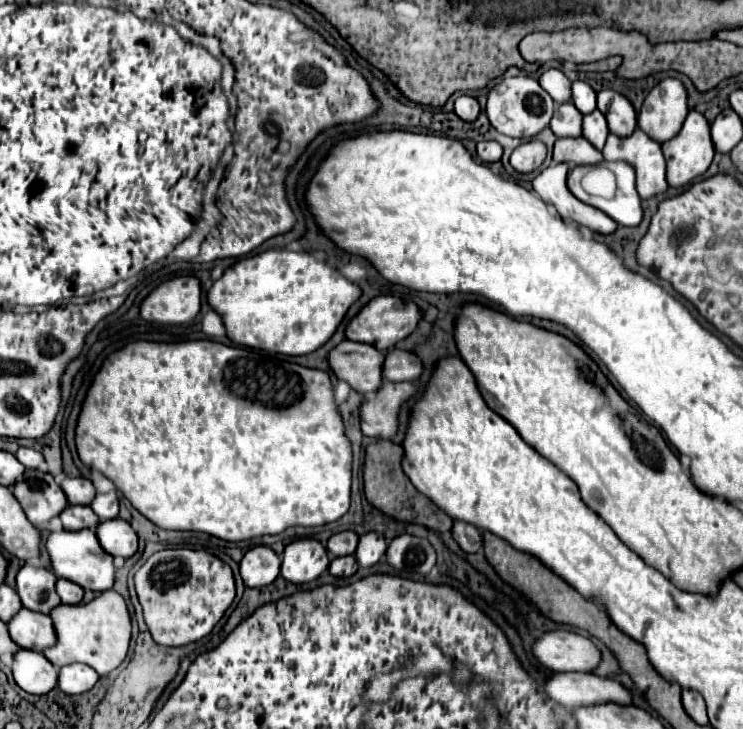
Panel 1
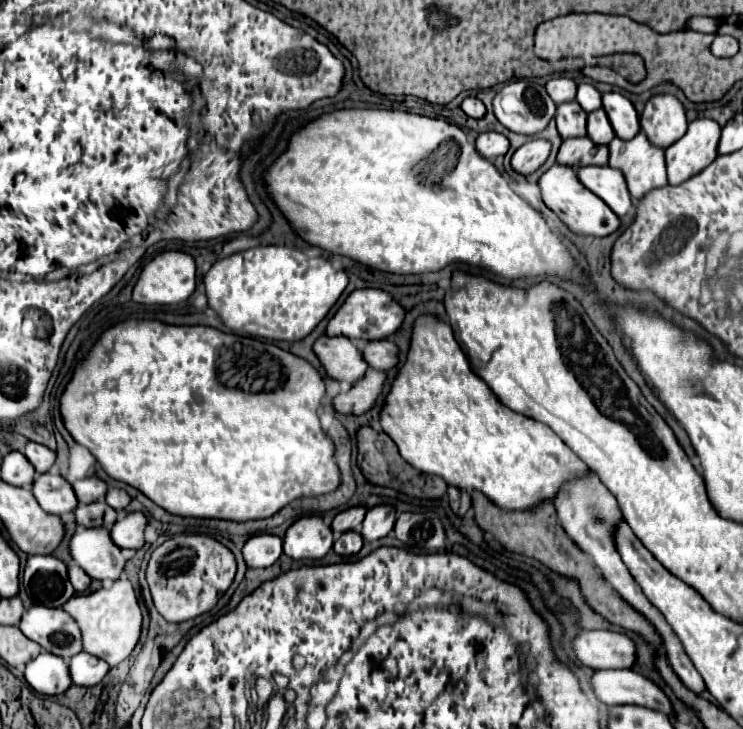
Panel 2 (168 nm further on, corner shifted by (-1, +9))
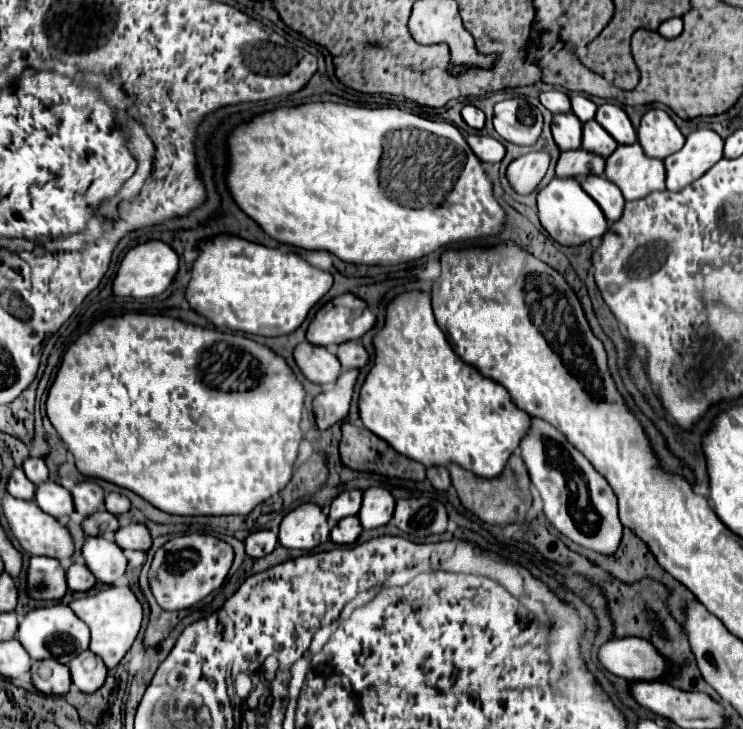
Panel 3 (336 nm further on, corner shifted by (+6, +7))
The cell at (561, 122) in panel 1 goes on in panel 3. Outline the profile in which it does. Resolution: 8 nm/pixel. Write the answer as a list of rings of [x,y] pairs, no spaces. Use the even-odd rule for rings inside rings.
[[[555,114],[551,132],[561,150],[575,150],[581,146],[581,120],[573,114]]]

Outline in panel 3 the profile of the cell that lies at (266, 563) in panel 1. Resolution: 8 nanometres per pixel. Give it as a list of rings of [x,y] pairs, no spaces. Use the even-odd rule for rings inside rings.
[[[259,530],[245,538],[245,552],[249,558],[263,558],[271,554],[277,546],[277,534],[271,530]]]

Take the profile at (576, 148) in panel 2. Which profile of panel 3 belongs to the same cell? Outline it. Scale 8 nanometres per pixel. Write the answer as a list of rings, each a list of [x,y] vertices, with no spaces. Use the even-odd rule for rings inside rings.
[[[583,148],[561,152],[555,172],[557,176],[581,176],[581,174],[597,174],[601,176],[605,170],[605,158],[595,156],[593,152],[585,152]]]

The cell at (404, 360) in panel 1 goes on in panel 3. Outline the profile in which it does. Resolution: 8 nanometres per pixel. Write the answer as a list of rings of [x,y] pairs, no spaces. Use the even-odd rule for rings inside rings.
[[[345,342],[335,348],[335,354],[343,366],[343,370],[363,368],[369,364],[369,352],[361,342]]]

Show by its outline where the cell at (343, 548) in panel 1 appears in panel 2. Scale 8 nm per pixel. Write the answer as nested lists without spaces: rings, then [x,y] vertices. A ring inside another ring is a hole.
[[[352,506],[352,508],[346,508],[346,510],[338,512],[334,516],[334,520],[332,520],[334,534],[342,534],[344,530],[356,530],[356,532],[360,532],[364,514],[366,514],[364,506]]]

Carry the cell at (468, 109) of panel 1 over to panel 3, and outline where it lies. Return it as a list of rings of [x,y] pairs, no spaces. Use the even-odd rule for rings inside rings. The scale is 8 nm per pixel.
[[[465,104],[465,106],[463,106],[461,116],[463,116],[463,120],[465,120],[471,128],[483,128],[483,124],[485,124],[485,114],[483,114],[479,108],[471,106],[471,104]]]

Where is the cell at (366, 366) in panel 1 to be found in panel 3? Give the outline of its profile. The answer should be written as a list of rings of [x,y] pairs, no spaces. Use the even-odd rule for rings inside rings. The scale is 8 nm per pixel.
[[[301,342],[295,348],[295,362],[307,380],[321,386],[335,382],[337,376],[341,374],[341,362],[325,346]]]

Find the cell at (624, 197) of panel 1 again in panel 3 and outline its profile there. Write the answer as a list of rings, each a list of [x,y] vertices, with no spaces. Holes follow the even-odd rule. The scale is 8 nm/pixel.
[[[579,176],[579,184],[601,206],[609,222],[615,222],[621,218],[625,200],[621,190],[611,180],[607,180],[605,176]]]

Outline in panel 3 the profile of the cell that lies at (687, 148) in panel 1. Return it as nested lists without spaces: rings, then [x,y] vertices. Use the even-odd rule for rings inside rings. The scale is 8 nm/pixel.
[[[711,128],[693,130],[683,148],[663,160],[667,172],[667,190],[677,192],[705,174],[723,158],[723,138]]]

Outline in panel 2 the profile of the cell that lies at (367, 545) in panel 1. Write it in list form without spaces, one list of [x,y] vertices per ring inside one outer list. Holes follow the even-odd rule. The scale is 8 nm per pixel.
[[[388,504],[368,508],[366,518],[362,522],[364,540],[372,542],[372,540],[386,536],[394,528],[394,522],[396,522],[396,508],[388,506]]]

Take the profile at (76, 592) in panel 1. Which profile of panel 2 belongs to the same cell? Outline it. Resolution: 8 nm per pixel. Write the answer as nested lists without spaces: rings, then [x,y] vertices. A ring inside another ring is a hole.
[[[76,564],[70,566],[68,574],[70,574],[70,582],[72,582],[72,586],[74,586],[76,592],[84,592],[90,586],[90,582],[92,582],[92,578],[80,566],[76,566]]]

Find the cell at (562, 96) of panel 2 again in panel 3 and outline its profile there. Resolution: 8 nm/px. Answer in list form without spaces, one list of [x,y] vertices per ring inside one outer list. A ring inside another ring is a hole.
[[[549,90],[549,92],[541,92],[539,96],[541,104],[551,110],[553,114],[561,114],[561,112],[569,112],[571,110],[571,102],[569,96],[561,90]]]

